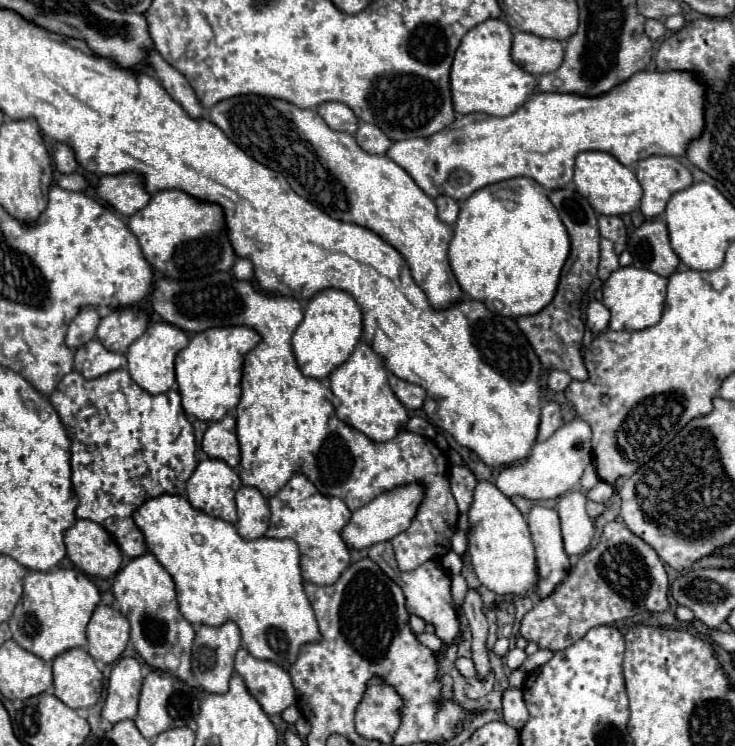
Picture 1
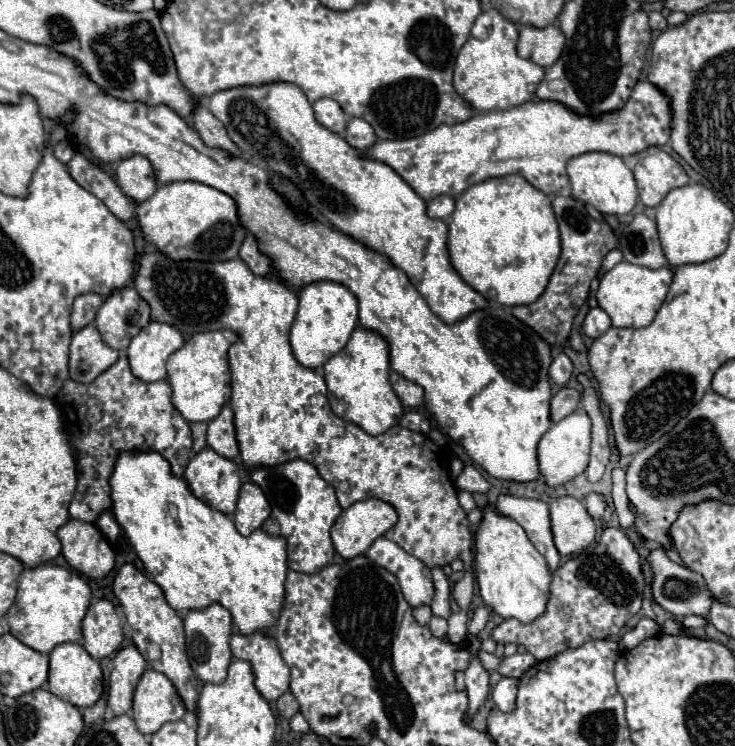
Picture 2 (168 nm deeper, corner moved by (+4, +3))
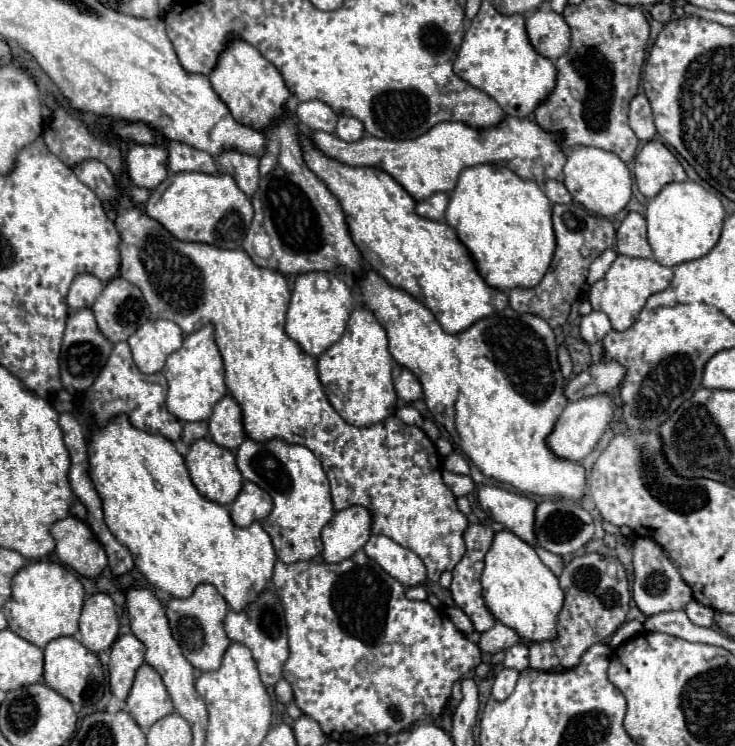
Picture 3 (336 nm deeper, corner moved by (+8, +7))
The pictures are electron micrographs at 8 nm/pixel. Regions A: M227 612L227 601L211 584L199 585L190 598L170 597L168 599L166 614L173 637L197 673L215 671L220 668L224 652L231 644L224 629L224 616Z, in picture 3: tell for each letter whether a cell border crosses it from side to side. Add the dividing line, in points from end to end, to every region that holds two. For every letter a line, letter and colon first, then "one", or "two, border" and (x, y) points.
A: one

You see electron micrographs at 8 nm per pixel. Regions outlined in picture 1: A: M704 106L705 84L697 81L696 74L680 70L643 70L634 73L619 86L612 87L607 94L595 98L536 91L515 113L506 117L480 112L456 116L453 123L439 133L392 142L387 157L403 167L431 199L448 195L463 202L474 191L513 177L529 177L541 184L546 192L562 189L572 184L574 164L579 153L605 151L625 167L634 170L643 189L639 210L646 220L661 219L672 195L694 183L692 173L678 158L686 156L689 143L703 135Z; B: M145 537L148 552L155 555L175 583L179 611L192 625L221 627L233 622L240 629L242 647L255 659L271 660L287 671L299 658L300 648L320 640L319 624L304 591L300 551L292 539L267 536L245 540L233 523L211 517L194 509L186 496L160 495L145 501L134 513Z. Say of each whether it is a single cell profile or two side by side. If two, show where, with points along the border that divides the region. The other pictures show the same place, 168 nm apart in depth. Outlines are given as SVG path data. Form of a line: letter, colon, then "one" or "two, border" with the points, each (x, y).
A: two, border (677, 158), (662, 154), (650, 154), (642, 158), (633, 168)
B: one

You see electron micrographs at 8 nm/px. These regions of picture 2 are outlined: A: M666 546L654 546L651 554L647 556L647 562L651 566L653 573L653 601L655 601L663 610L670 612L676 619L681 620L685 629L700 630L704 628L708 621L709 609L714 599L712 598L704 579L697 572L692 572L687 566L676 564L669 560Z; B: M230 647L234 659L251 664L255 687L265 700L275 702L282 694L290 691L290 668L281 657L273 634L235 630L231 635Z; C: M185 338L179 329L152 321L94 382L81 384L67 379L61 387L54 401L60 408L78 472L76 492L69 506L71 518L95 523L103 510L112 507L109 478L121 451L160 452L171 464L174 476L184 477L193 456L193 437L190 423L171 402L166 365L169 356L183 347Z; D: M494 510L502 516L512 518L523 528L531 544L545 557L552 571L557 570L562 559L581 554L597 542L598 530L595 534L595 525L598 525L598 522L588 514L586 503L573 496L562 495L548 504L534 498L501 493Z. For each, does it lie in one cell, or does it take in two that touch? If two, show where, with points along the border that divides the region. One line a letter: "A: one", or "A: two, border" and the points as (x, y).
A: two, border (707, 617), (692, 614), (685, 615), (680, 619)
B: one
C: two, border (125, 353), (130, 370), (136, 377), (147, 382), (165, 379)
D: two, border (549, 504), (550, 532), (554, 547), (561, 559)

